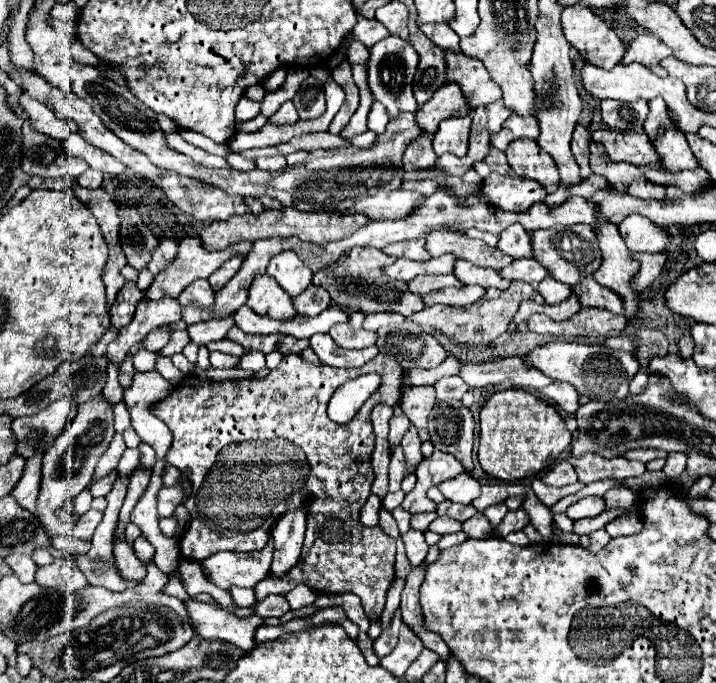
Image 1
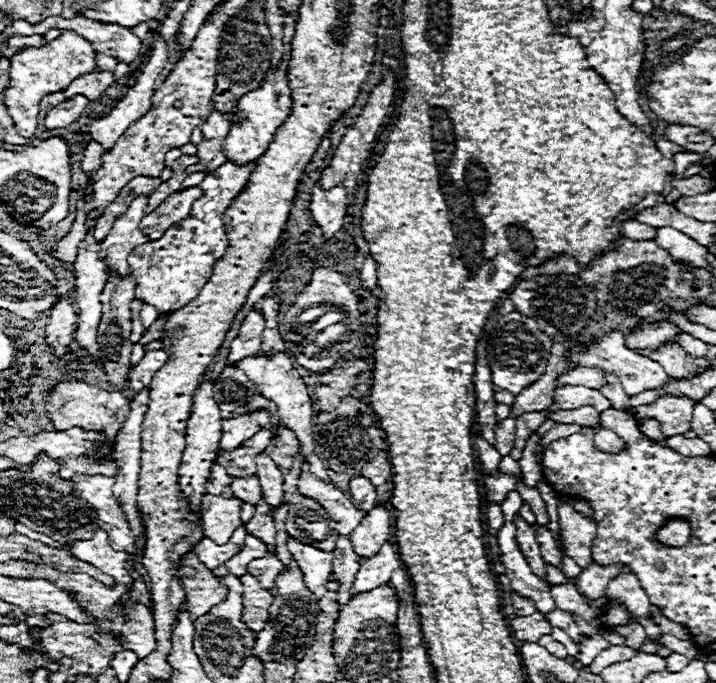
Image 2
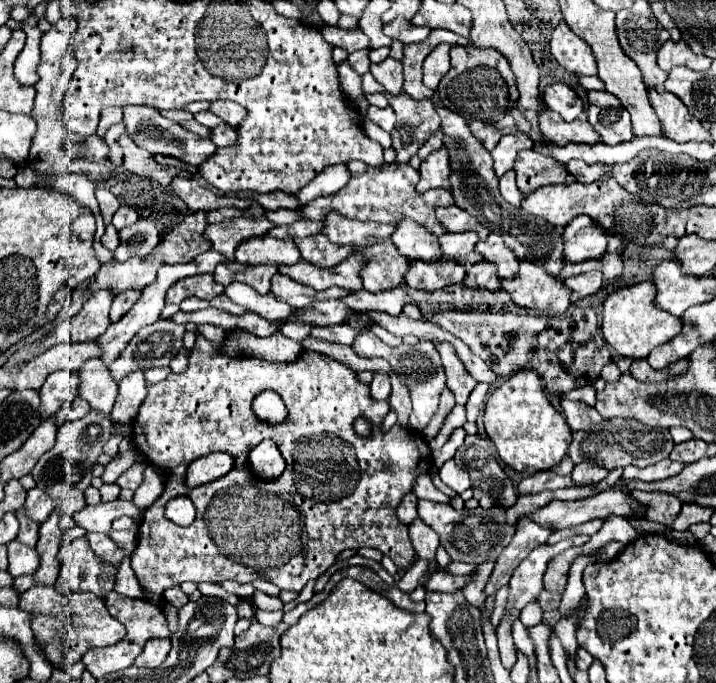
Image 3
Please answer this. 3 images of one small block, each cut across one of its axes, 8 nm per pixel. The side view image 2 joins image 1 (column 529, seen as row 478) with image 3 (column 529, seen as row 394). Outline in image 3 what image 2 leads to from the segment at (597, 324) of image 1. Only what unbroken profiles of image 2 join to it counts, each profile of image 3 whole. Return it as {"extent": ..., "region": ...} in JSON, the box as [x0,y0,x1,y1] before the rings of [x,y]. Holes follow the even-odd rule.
{"extent":[502,260,570,314],"region":[[[520,260],[518,276],[502,280],[502,288],[520,308],[564,314],[570,306],[570,288],[528,260]]]}

